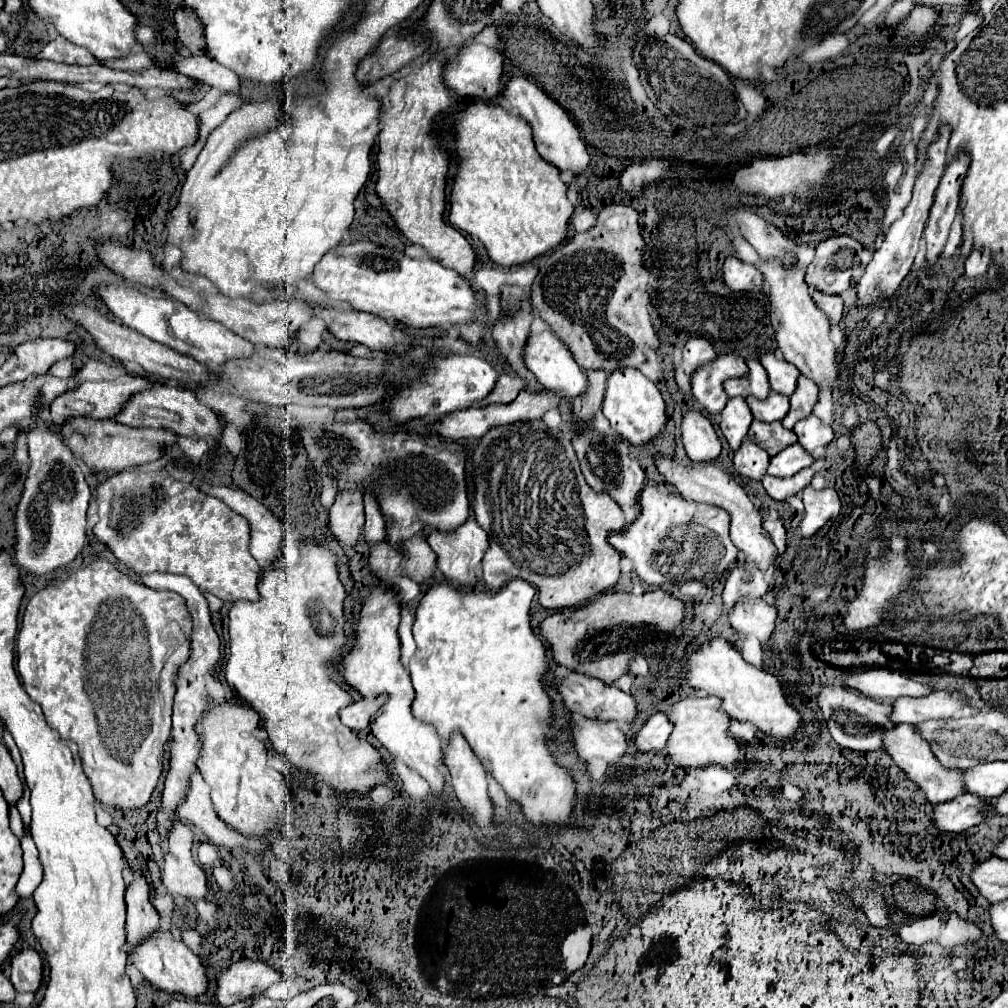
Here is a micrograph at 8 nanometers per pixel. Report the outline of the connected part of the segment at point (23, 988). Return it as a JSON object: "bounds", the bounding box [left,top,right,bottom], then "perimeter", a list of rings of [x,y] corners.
{"bounds":[11,948,43,992],"perimeter":[[[25,948],[11,958],[11,984],[17,992],[37,992],[43,980],[43,960],[41,956]]]}

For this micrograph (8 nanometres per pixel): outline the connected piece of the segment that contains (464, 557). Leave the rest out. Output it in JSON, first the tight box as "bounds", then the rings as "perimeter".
{"bounds":[427,516,489,586],"perimeter":[[[469,516],[465,520],[465,524],[461,524],[453,530],[453,534],[439,532],[439,530],[431,532],[427,536],[427,542],[433,548],[433,552],[437,554],[437,566],[443,572],[445,580],[457,582],[459,586],[461,584],[475,584],[475,568],[481,564],[481,558],[489,546],[489,534],[475,522],[475,516]]]}

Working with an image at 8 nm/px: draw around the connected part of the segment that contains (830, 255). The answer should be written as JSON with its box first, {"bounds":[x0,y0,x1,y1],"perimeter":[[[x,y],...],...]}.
{"bounds":[805,236,859,294],"perimeter":[[[833,236],[817,246],[813,262],[807,266],[805,282],[823,294],[841,294],[849,288],[853,270],[857,268],[855,250],[859,244],[847,236]]]}

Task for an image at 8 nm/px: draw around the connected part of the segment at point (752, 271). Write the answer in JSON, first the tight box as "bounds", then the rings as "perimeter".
{"bounds":[723,256,763,294],"perimeter":[[[729,256],[723,262],[723,282],[731,292],[749,292],[749,294],[759,294],[763,290],[763,276],[761,272],[751,266],[741,262],[739,258]]]}

